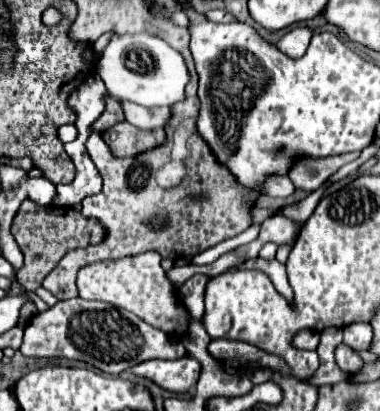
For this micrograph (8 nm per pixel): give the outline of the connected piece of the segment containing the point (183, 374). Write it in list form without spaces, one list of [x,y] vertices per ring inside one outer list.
[[[182,357],[174,361],[152,359],[132,367],[134,375],[156,381],[160,387],[168,389],[170,393],[188,393],[196,385],[200,371],[202,365],[198,369],[198,361],[194,357]]]

